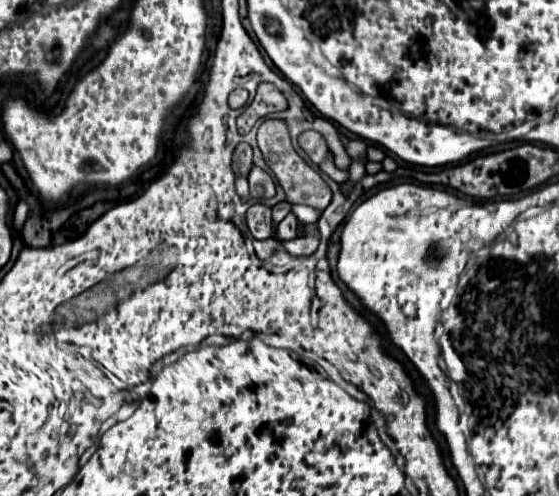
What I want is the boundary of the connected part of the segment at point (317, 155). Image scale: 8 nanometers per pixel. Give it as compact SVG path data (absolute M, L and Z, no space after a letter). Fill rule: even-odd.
M315 130L303 132L299 136L299 146L307 152L311 162L315 162L315 164L321 164L329 156L329 146L327 146L325 138L319 132L315 132Z

